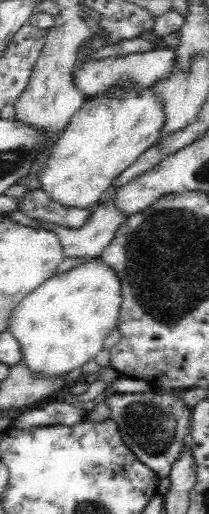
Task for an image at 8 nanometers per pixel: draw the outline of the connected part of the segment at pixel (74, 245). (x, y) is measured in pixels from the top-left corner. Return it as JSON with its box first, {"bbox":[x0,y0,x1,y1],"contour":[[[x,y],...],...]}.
{"bbox":[39,199,128,259],"contour":[[[108,199],[94,208],[80,229],[67,229],[40,220],[39,223],[58,236],[67,257],[98,259],[127,221],[128,216],[117,209],[115,199]]]}

